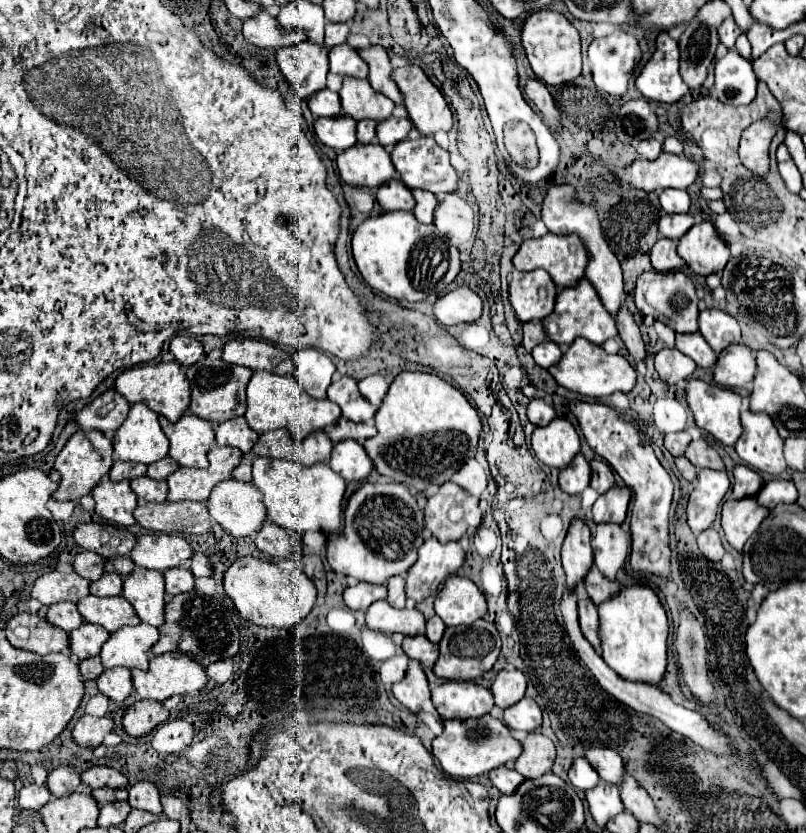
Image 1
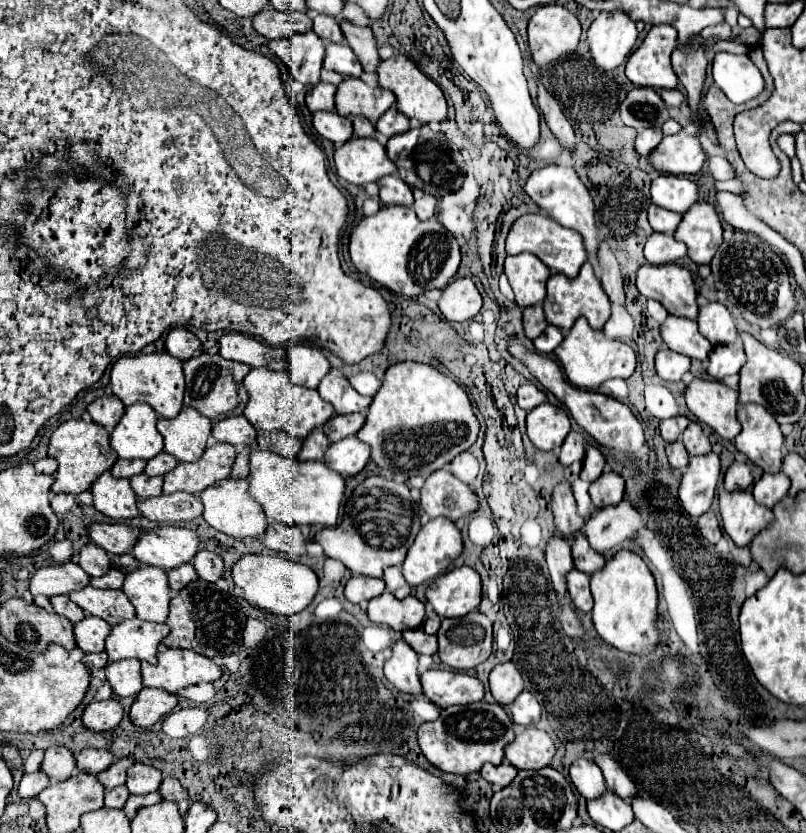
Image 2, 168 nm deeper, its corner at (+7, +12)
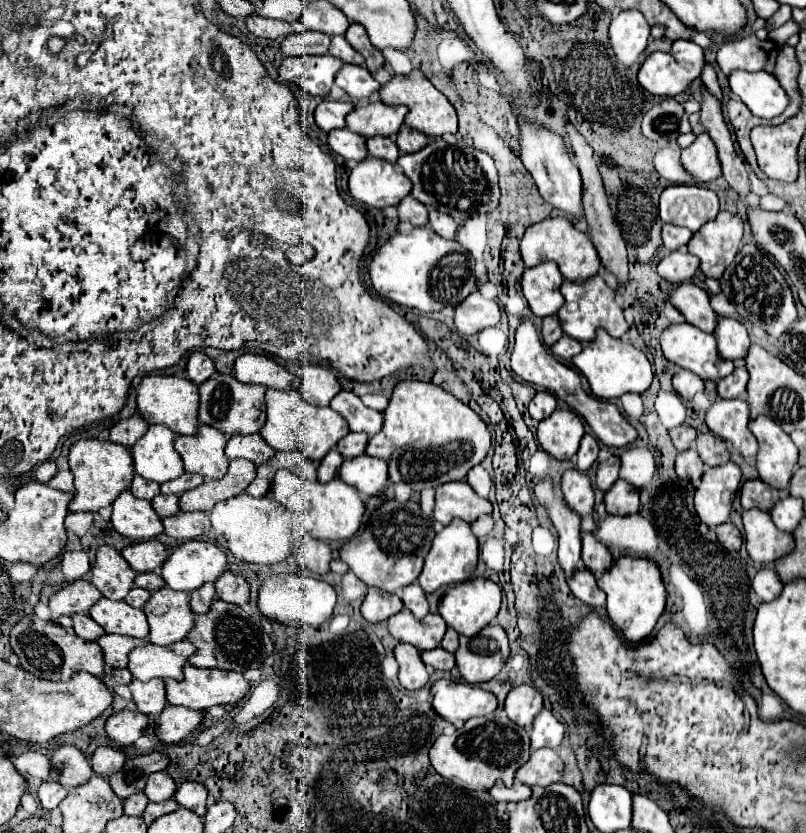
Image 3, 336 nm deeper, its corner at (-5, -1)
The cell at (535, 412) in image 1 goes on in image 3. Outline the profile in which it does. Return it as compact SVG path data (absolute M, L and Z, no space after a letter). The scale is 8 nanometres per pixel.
M538 391L536 397L530 401L530 407L528 407L530 415L536 421L542 421L548 415L552 415L554 409L556 409L556 397L550 391Z

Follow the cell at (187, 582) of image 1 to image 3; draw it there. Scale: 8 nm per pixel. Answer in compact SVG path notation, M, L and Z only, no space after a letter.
M208 583L208 585L202 585L200 589L196 589L192 595L190 595L190 607L196 615L202 615L210 609L212 601L216 599L216 591L214 591L214 583Z

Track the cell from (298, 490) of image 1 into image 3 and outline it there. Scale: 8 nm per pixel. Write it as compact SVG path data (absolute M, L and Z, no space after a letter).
M278 469L272 481L272 495L278 503L288 507L296 515L296 527L304 527L304 534L312 535L322 541L348 541L354 537L362 525L364 503L356 489L340 479L332 479L330 483L320 481L304 481L296 477L290 469Z

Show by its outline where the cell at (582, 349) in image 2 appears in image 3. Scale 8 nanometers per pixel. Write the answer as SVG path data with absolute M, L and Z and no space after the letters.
M604 329L596 331L596 339L576 357L572 357L574 367L588 379L592 393L598 399L614 399L624 393L644 393L652 383L652 365L646 355L636 349L632 343L624 343L622 339L610 337Z

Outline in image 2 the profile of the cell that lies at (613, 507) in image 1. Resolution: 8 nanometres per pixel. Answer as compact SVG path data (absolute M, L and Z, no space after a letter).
M606 472L600 476L600 480L590 484L590 498L596 508L620 504L624 496L624 480L616 472Z

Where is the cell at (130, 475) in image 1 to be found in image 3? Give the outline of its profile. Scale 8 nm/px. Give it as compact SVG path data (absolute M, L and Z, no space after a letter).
M136 475L134 481L132 481L130 491L132 491L138 499L148 499L148 501L152 501L152 499L160 493L160 485L158 485L158 483L152 483L152 481L146 481L144 477Z

